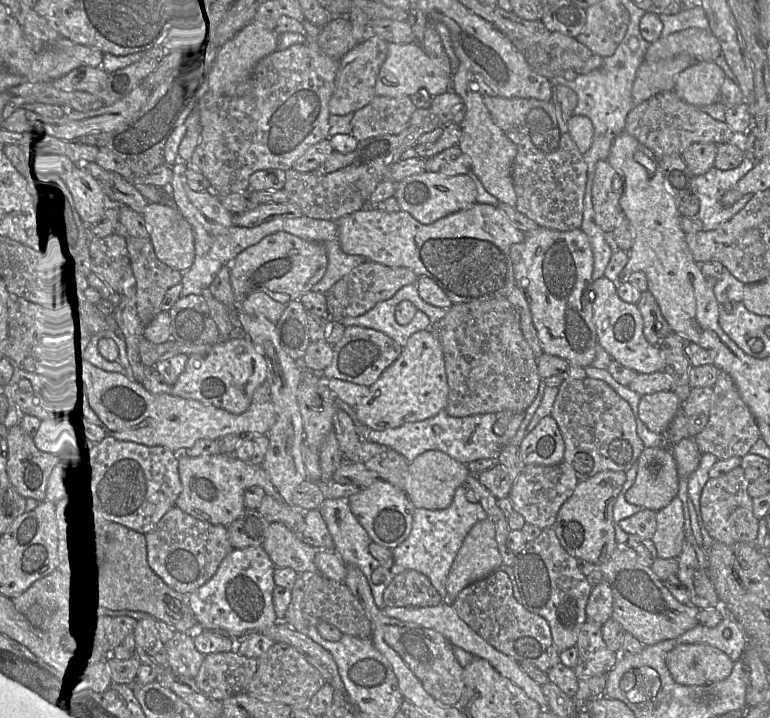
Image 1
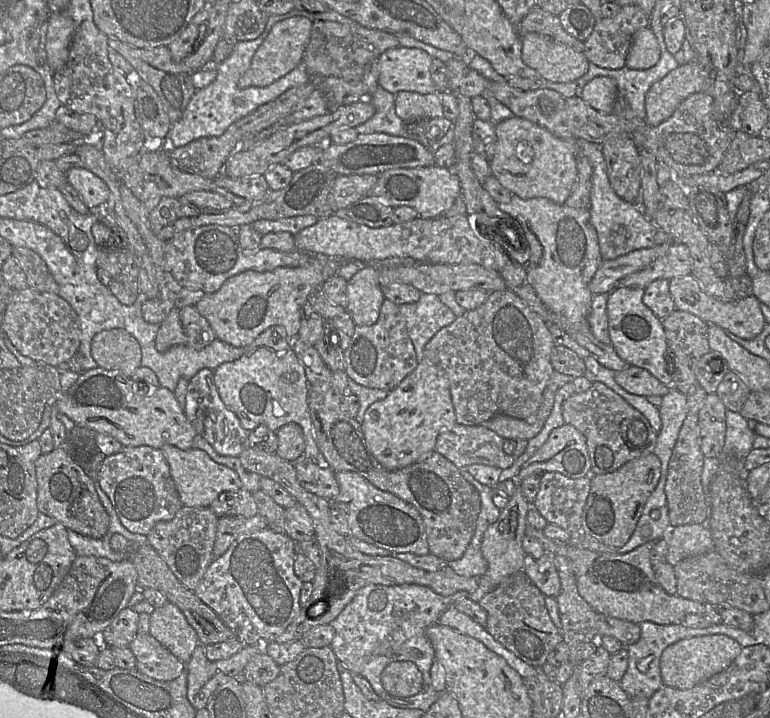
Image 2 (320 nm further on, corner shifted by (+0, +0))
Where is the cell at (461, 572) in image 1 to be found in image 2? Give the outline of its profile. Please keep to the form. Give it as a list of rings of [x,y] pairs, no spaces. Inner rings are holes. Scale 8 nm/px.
[[[518,480],[516,491],[509,498],[508,504],[501,510],[500,516],[496,522],[489,525],[483,534],[481,542],[481,552],[487,561],[488,568],[486,572],[479,577],[477,589],[468,594],[468,598],[474,602],[479,602],[487,593],[494,590],[507,577],[516,574],[523,569],[526,552],[522,547],[522,540],[527,526],[527,512],[531,504],[525,499]]]

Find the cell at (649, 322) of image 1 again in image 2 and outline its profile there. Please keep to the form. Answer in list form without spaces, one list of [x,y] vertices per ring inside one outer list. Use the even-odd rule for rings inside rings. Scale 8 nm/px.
[[[676,309],[662,320],[662,325],[675,363],[672,387],[688,395],[699,387],[695,375],[698,361],[711,351],[709,324],[690,312]]]

